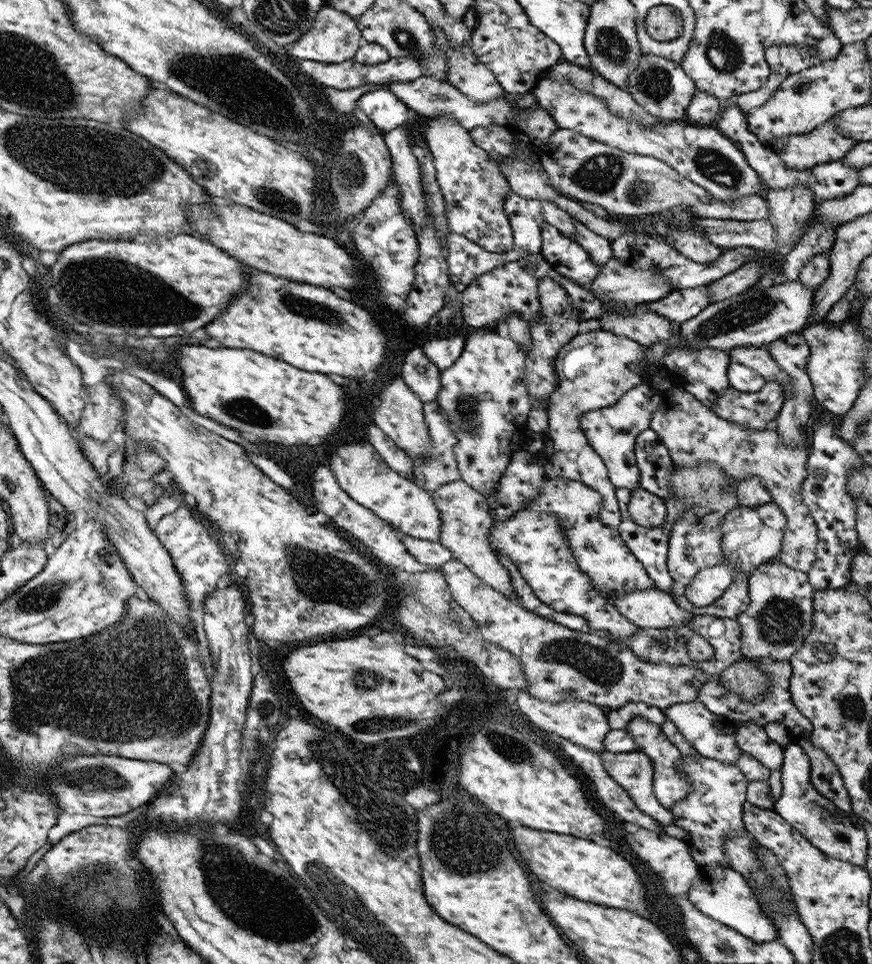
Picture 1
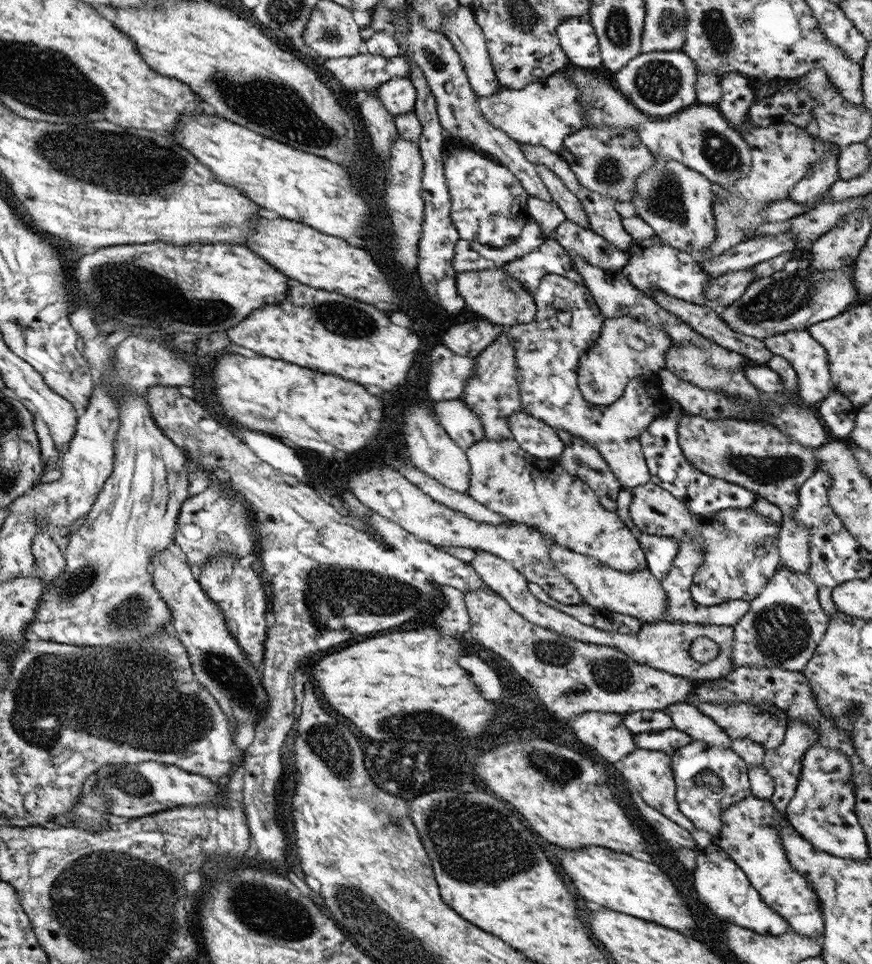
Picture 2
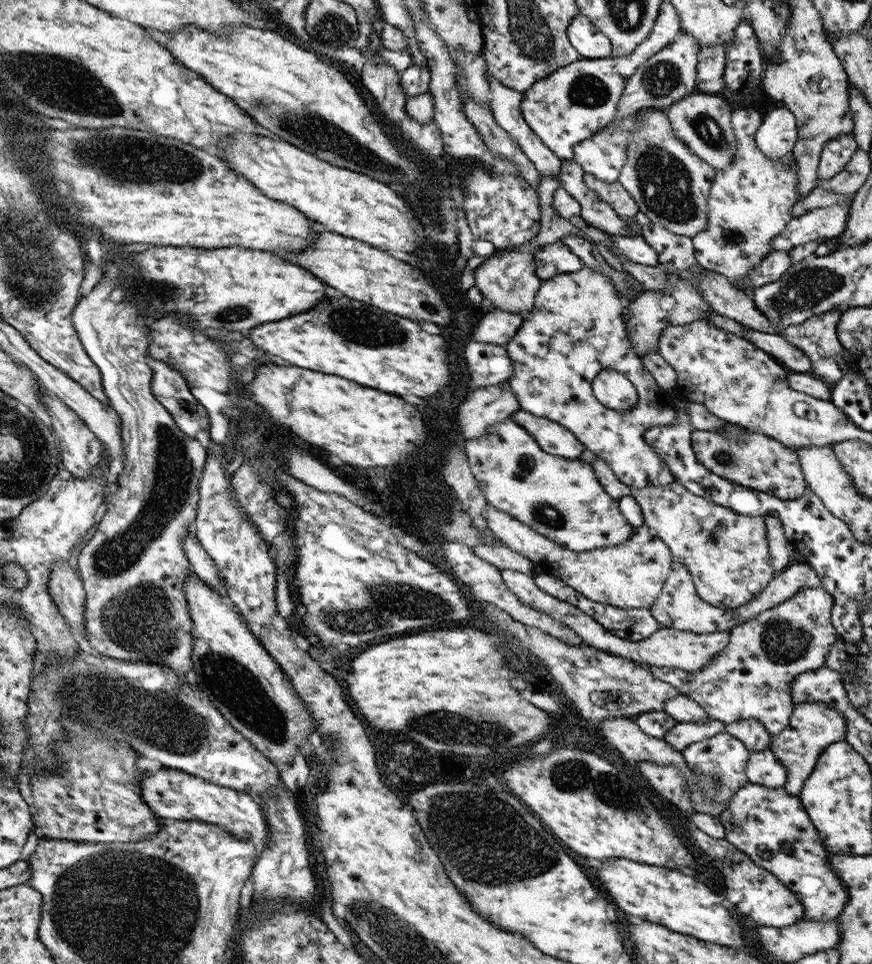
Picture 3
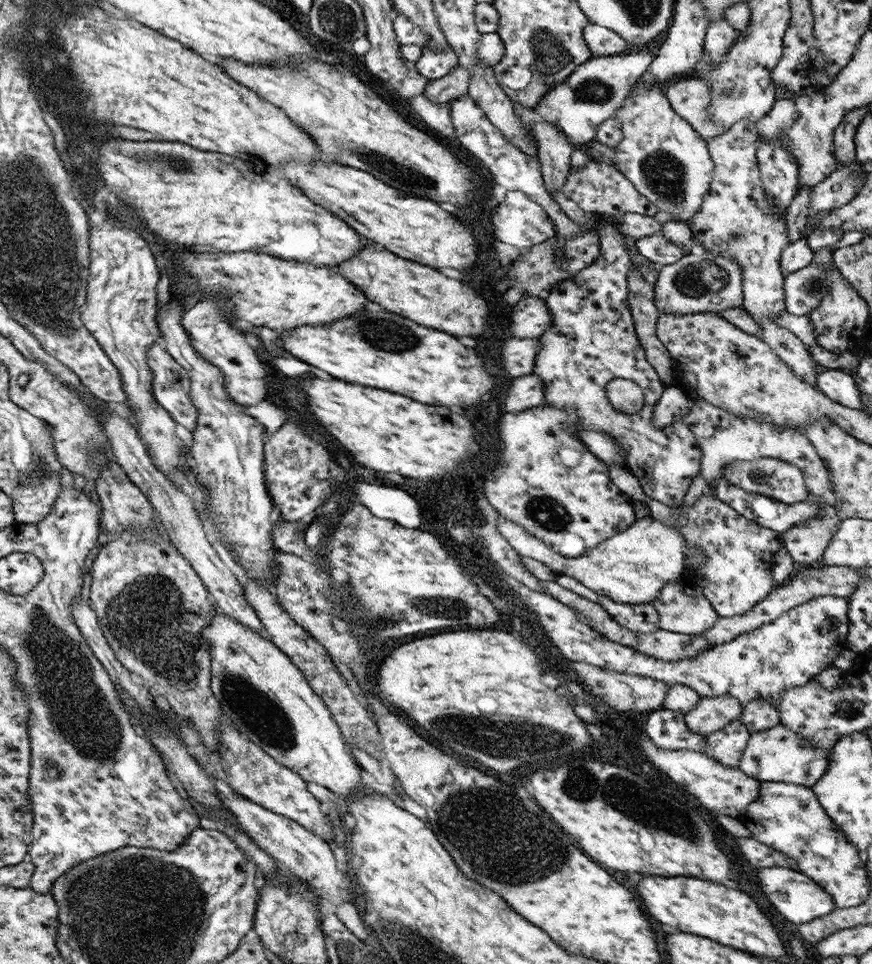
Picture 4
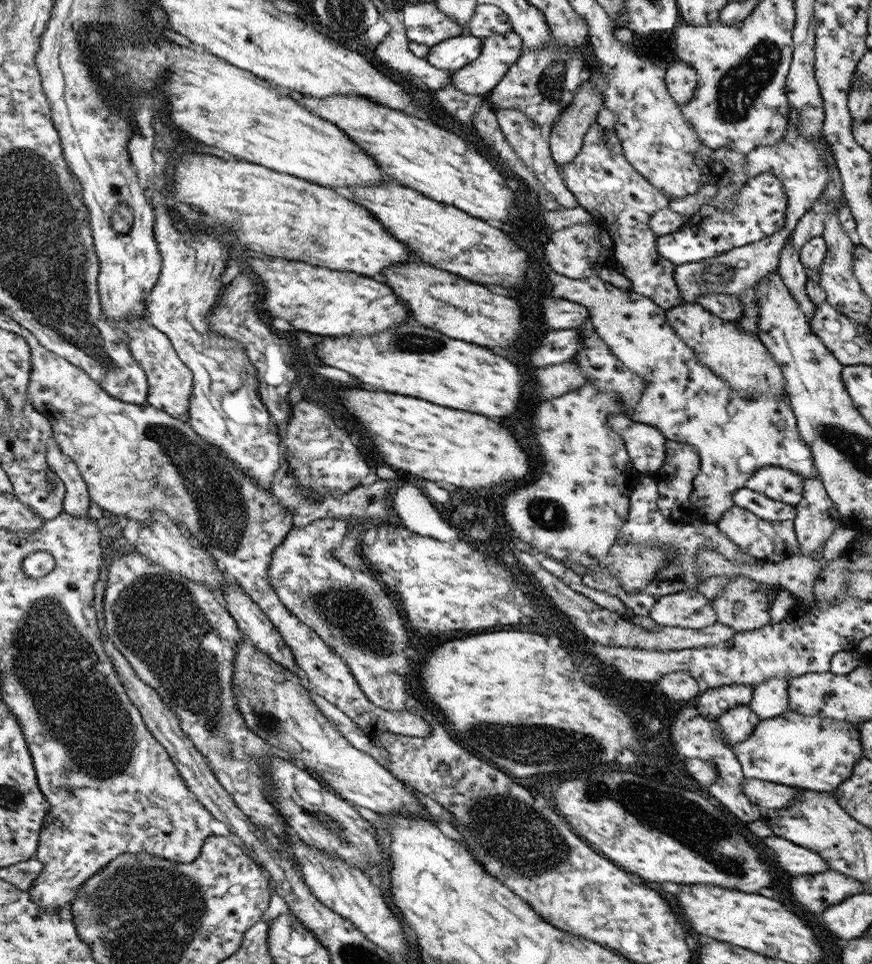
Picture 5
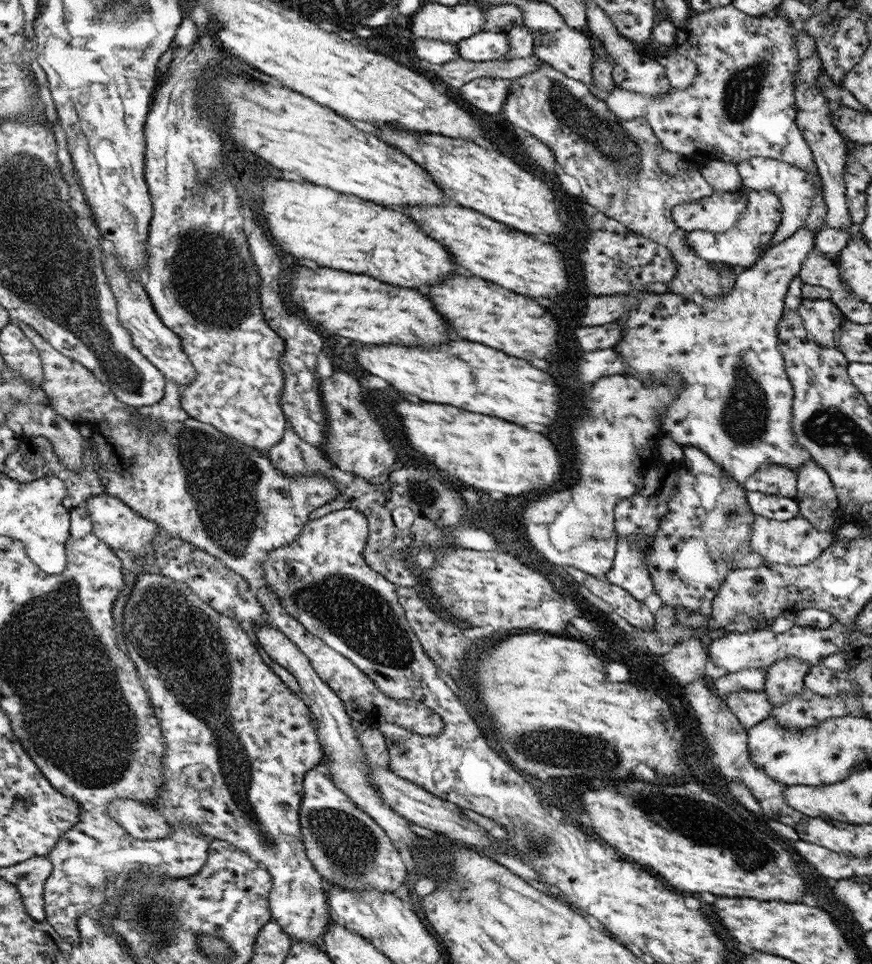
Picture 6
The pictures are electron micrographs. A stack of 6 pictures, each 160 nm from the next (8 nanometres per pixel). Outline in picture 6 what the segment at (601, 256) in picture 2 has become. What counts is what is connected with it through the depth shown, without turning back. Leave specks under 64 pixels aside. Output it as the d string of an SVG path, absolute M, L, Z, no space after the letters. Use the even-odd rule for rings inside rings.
M740 188L746 195L746 210L738 220L734 230L718 234L718 232L688 231L686 243L695 250L696 257L712 263L722 263L738 268L752 268L764 258L764 253L772 244L772 236L776 234L780 226L782 206L778 196L770 193L769 190L754 190Z

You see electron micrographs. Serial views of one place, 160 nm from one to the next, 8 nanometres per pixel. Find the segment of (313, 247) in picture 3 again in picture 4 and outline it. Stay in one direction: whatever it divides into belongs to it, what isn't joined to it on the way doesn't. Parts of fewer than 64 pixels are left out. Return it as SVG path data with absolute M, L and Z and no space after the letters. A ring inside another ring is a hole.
M366 245L356 253L352 260L348 260L344 264L337 264L334 268L338 274L344 275L344 278L353 282L356 288L363 290L367 295L367 300L383 306L394 314L401 314L404 318L412 319L412 322L420 322L422 326L432 326L434 330L444 330L448 334L473 338L482 336L482 332L491 327L488 326L488 306L472 288L462 284L462 281L436 272L436 269L423 266L422 263L412 262L411 259L404 260L392 251L375 245Z

